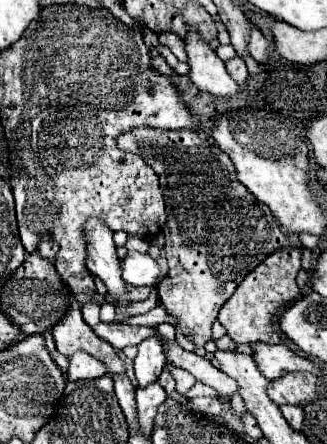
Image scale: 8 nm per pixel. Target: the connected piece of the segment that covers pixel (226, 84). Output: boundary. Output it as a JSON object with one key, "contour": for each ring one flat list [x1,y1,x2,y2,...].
{"contour":[[195,31,187,33,187,55,189,55,189,77,199,87,199,91,207,91,213,97,231,99,239,93,239,85,227,73,223,61,211,51,211,47,199,39]]}

